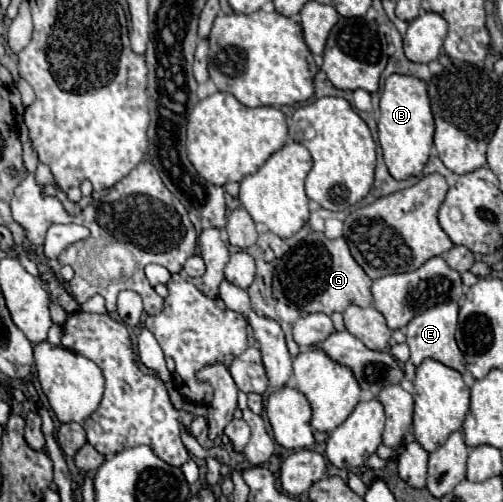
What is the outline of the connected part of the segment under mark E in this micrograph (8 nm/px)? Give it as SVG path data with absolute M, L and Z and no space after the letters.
M445 302L439 306L433 306L425 312L421 312L419 316L415 316L407 328L405 328L405 336L407 336L407 346L411 350L411 362L415 366L419 366L425 358L433 358L449 368L455 368L459 372L465 372L465 362L463 362L463 354L457 348L455 342L455 326L457 326L457 312L459 306L457 302Z

